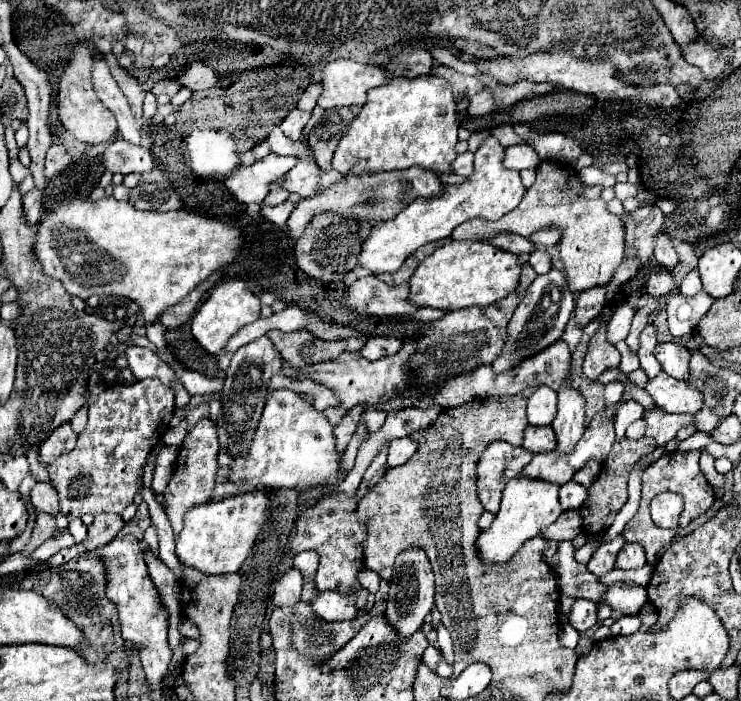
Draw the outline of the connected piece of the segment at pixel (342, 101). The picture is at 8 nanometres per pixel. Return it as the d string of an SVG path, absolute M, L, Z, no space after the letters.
M334 60L322 70L322 94L318 106L364 106L370 88L386 82L382 68L372 64L358 64L354 60Z

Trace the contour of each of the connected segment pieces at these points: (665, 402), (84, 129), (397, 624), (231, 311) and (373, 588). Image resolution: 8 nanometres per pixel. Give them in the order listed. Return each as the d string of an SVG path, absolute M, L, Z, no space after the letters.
M658 374L654 380L648 380L646 392L654 398L658 408L674 414L698 414L704 404L702 394L696 388L688 386L684 380L670 378L668 374Z
M86 42L78 44L72 52L70 64L64 70L64 76L58 86L58 110L60 120L66 130L70 130L80 142L86 144L104 144L110 142L118 132L118 122L114 114L100 102L100 98L94 92L92 86L92 54L86 46Z
M414 546L412 550L406 550L404 554L396 556L394 574L392 574L390 592L388 592L386 618L398 630L400 638L408 638L422 626L424 616L432 610L432 606L434 606L434 574L432 574L432 566L430 566L428 556L424 554L424 550Z
M228 280L220 282L208 300L198 308L198 312L192 316L192 334L200 342L204 350L210 354L220 354L224 350L224 344L228 344L228 338L240 330L240 326L252 324L260 318L260 298L252 294L248 284L244 280Z
M364 570L364 572L360 572L360 584L368 590L368 592L372 592L372 594L376 594L378 592L378 584L380 584L380 576L376 574L376 572L372 572L372 570Z

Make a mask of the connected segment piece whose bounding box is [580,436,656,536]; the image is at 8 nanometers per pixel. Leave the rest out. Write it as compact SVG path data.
M644 436L640 440L628 440L622 438L620 442L616 442L612 446L612 454L608 454L602 472L598 476L598 480L588 488L588 498L584 500L584 504L580 506L580 514L582 514L582 524L584 524L584 532L590 536L596 536L600 532L604 532L606 528L612 526L616 514L620 512L620 508L626 504L628 500L628 476L634 468L634 464L648 452L652 452L656 448L656 442L652 442L652 438Z

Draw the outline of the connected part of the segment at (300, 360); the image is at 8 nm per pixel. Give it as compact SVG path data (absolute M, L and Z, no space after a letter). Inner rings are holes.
M272 330L268 338L276 346L276 350L282 354L282 358L288 360L294 368L304 368L310 364L332 360L346 350L346 340L326 342L316 338L308 330L296 330L296 332Z

